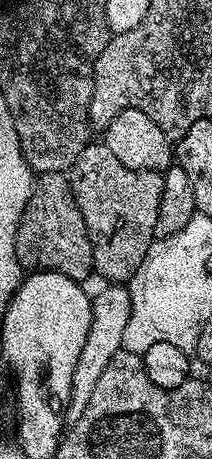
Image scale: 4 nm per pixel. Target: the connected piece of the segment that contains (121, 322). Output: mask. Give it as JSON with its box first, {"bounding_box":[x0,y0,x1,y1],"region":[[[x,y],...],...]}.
{"bounding_box":[66,285,132,424],"region":[[[104,285],[97,295],[91,296],[92,316],[90,317],[90,333],[86,333],[86,345],[82,345],[82,353],[78,357],[78,365],[74,365],[74,373],[72,374],[72,388],[68,391],[66,406],[68,406],[68,415],[66,411],[66,419],[69,424],[76,423],[78,417],[82,417],[82,409],[86,409],[86,405],[90,405],[90,393],[94,393],[94,385],[98,385],[98,377],[102,377],[102,373],[106,369],[106,365],[110,365],[110,357],[114,357],[114,353],[122,350],[122,333],[126,329],[126,321],[130,321],[130,309],[132,302],[130,301],[130,293],[127,286],[124,285]]]}

